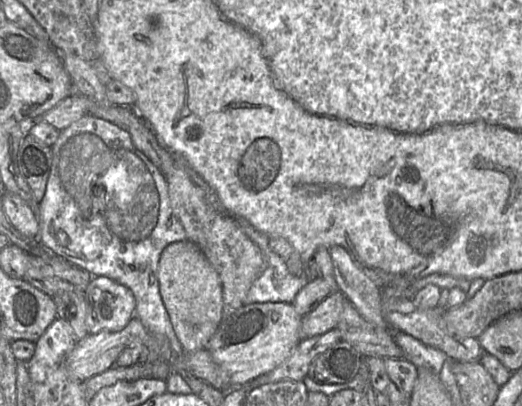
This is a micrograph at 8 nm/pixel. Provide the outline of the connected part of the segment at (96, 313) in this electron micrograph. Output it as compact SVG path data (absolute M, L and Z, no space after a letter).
M94 276L84 295L87 302L86 327L89 333L122 330L135 314L132 291L105 276Z

